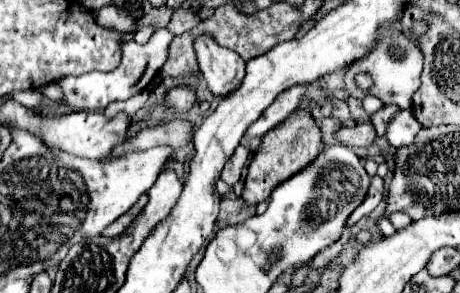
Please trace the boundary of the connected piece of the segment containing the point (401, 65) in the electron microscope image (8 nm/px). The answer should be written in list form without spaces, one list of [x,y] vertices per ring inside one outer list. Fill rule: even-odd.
[[[396,29],[396,31],[392,31],[392,35],[384,35],[384,39],[380,39],[380,47],[376,47],[376,51],[372,51],[372,55],[366,55],[366,59],[360,59],[360,63],[354,63],[352,67],[348,67],[344,81],[346,81],[346,89],[356,99],[364,99],[366,95],[376,95],[378,99],[384,99],[386,105],[394,103],[402,109],[410,109],[412,95],[420,87],[420,73],[422,73],[420,49],[412,47],[412,41],[408,41],[404,37],[404,33],[400,29]],[[358,73],[368,73],[372,77],[374,83],[370,89],[360,89],[356,85],[354,77]]]

